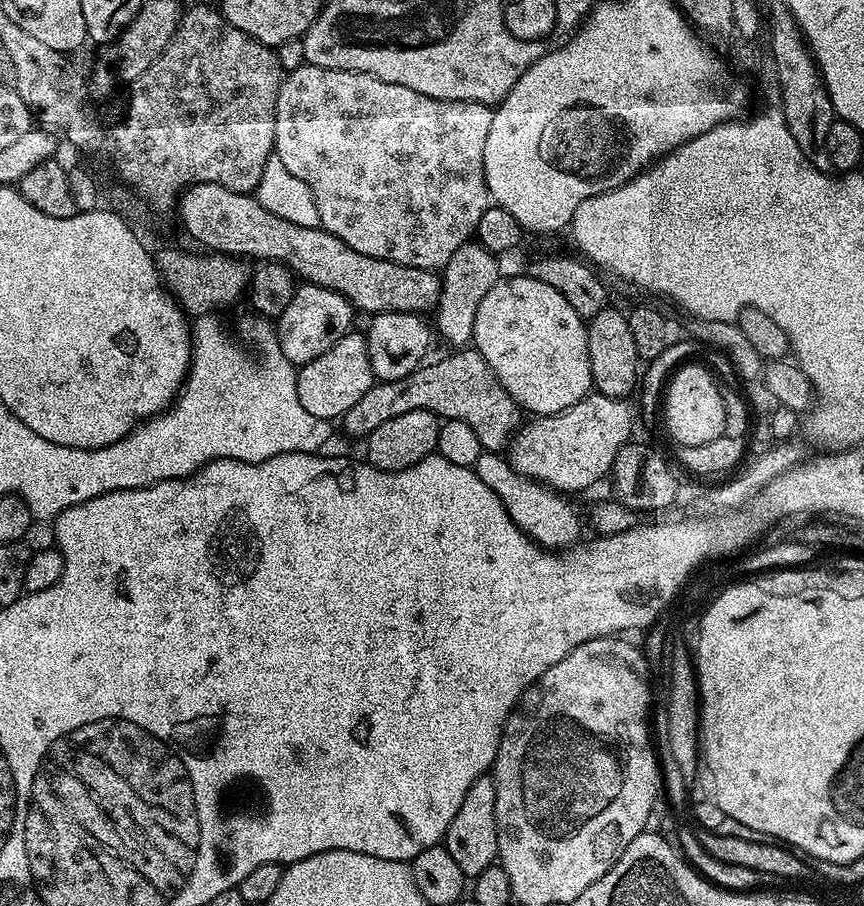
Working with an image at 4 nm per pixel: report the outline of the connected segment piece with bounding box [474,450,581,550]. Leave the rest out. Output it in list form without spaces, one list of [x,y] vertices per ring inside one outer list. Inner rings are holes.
[[[484,450],[479,454],[481,456],[474,461],[478,478],[482,478],[482,482],[486,482],[490,490],[494,490],[494,494],[498,494],[510,518],[518,527],[523,528],[529,540],[542,548],[564,550],[581,539],[580,512],[568,501],[571,499],[565,493],[558,492],[546,484],[540,484],[537,480],[527,480],[525,476],[519,476],[513,472],[500,452]]]

